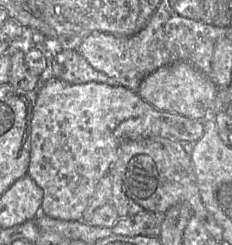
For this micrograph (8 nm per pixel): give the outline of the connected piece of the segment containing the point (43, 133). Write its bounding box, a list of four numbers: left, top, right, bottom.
[28,78,203,220]

